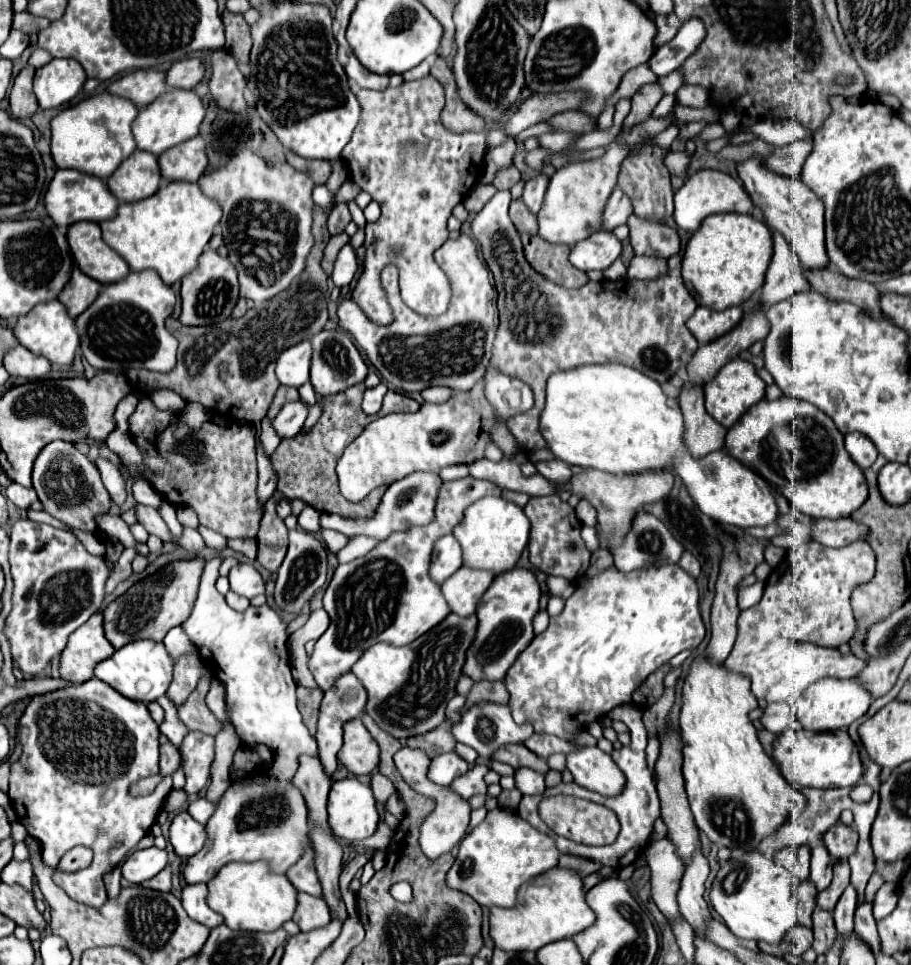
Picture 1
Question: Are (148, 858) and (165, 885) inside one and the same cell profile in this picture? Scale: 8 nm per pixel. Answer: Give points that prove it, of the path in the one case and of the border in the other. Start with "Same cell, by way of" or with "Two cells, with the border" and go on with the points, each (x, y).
Two cells, with the border (141, 884), (152, 879), (168, 866)

